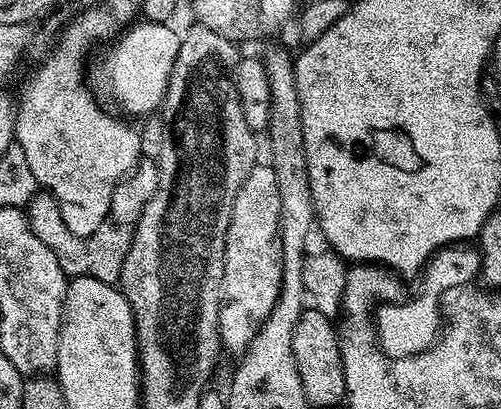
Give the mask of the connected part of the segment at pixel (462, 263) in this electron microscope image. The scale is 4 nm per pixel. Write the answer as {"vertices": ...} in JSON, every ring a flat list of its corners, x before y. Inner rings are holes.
{"vertices":[[463,243,437,250,422,269,422,279,412,301,377,306,374,312,374,326,383,351,393,359,404,359,406,356,427,351,436,341,442,327,440,299,450,289,458,291,473,284,479,276,480,267,481,255,477,246]]}

